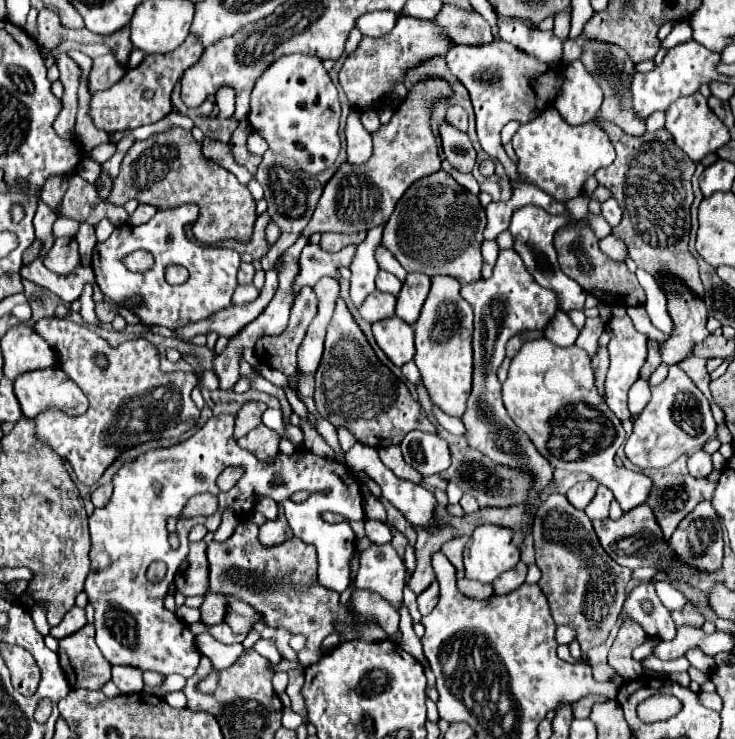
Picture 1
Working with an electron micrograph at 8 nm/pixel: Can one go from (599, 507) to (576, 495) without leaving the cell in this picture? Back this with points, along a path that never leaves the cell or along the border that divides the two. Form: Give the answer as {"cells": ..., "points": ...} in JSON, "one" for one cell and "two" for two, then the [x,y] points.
{"cells":"two","points":[[584,510],[584,508],[593,500],[593,497],[595,497],[595,493],[597,492],[597,489],[599,488],[600,484]]}

